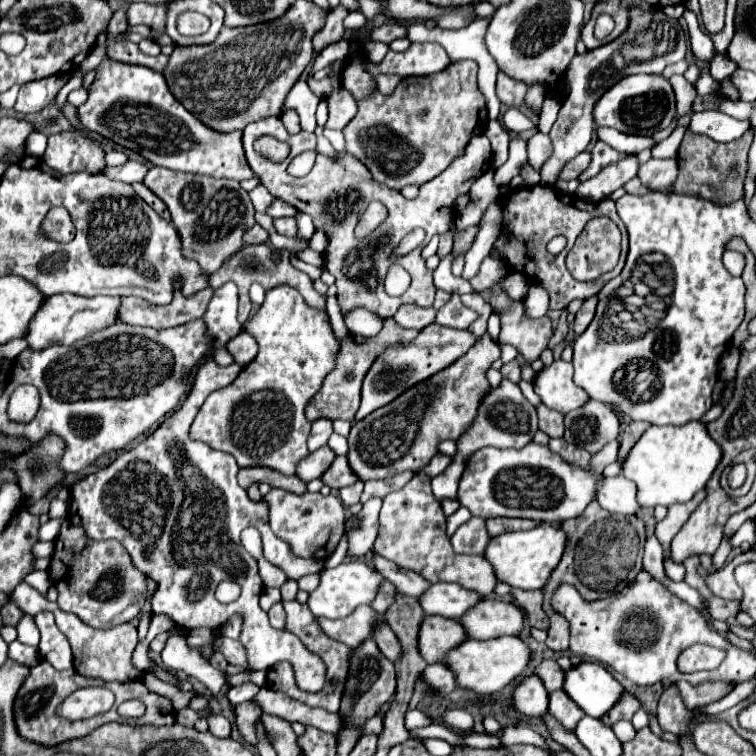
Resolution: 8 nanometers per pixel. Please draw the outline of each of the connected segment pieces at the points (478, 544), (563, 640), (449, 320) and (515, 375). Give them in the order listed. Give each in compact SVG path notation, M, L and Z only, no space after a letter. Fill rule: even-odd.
M471 518L463 526L457 528L457 532L451 536L451 544L455 552L463 554L473 554L473 556L483 556L485 548L489 544L485 520L481 518Z
M553 608L545 610L551 618L551 628L549 628L549 636L545 640L545 646L551 650L561 650L565 652L569 648L569 624L567 620L563 620L563 616L559 616Z
M453 294L453 298L437 312L435 322L451 328L469 328L469 324L477 318L477 312L465 308L459 300L459 294Z
M513 360L513 362L505 364L499 372L503 374L503 378L509 378L511 382L519 382L519 380L521 380L521 366L519 366L519 362L517 362L517 360Z

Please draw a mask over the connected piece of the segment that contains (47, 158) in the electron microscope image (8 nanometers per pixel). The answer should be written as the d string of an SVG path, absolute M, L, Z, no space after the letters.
M77 130L51 134L47 150L41 156L41 160L61 174L71 172L99 174L105 168L103 148Z

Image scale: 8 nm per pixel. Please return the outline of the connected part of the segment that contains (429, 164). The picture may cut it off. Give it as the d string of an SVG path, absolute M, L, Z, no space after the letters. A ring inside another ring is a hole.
M473 60L453 62L445 70L429 76L409 76L399 82L391 96L375 92L369 100L359 102L357 106L357 116L343 128L347 152L363 162L377 182L393 190L401 190L407 184L421 186L423 182L441 174L455 156L463 154L473 134L485 132L489 122L485 96L477 88L477 62Z

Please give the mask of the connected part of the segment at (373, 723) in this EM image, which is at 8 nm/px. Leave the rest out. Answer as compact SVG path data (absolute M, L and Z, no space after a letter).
M375 714L375 716L371 716L369 720L363 722L363 732L361 734L367 734L367 732L371 732L379 738L379 732L383 732L383 718L379 714Z

